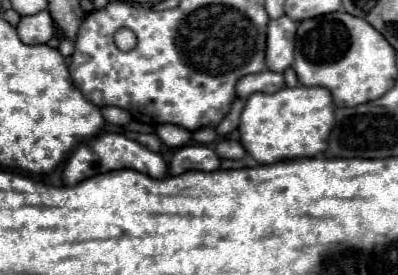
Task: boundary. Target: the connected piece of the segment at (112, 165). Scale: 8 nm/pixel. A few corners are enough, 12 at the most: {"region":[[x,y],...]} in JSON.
{"region":[[120,133],[82,143],[68,159],[64,185],[98,171],[168,173],[158,153]]}

